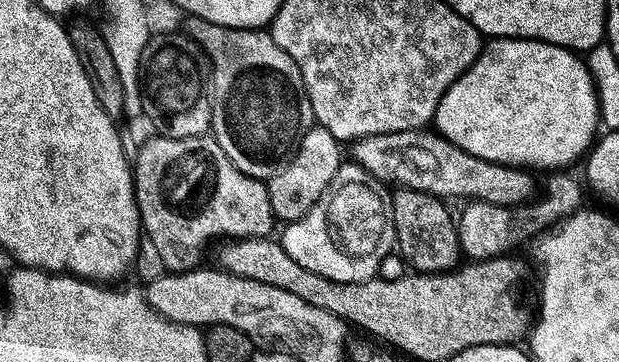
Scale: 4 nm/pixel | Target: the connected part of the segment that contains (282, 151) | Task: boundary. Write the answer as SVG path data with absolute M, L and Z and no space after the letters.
M194 16L186 20L187 37L207 53L211 62L211 129L215 142L221 144L225 156L229 156L229 160L233 160L235 167L245 172L245 176L270 180L294 158L303 138L317 126L301 68L297 68L293 56L289 56L289 52L285 52L266 29L238 30Z

